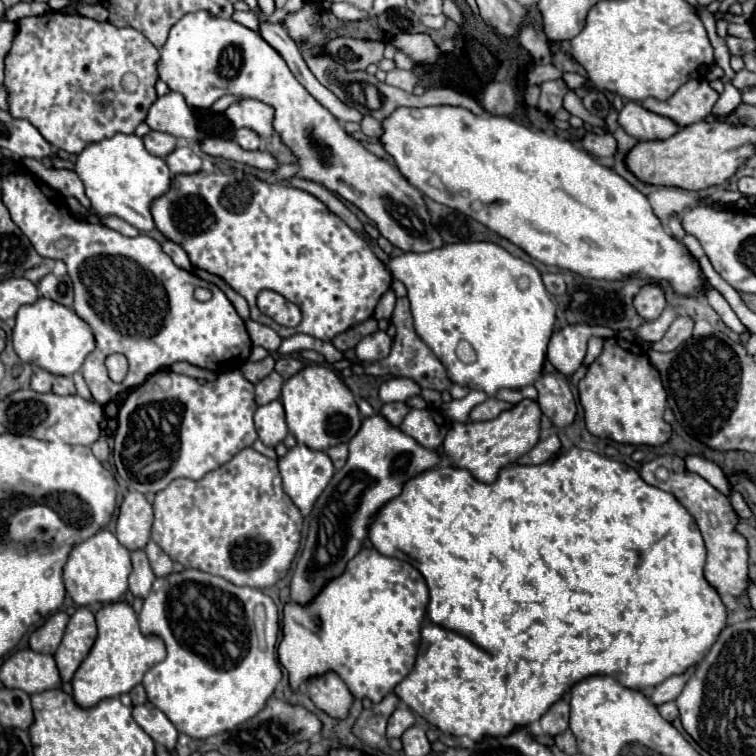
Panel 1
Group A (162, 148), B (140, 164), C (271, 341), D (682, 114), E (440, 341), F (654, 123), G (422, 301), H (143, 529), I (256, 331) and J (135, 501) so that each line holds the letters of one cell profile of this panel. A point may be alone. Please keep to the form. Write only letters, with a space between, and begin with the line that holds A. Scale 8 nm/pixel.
A
B
C I
D
E G
F
H J

